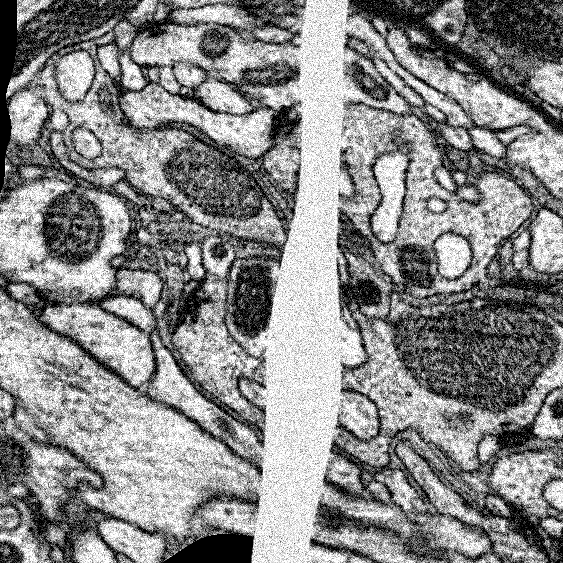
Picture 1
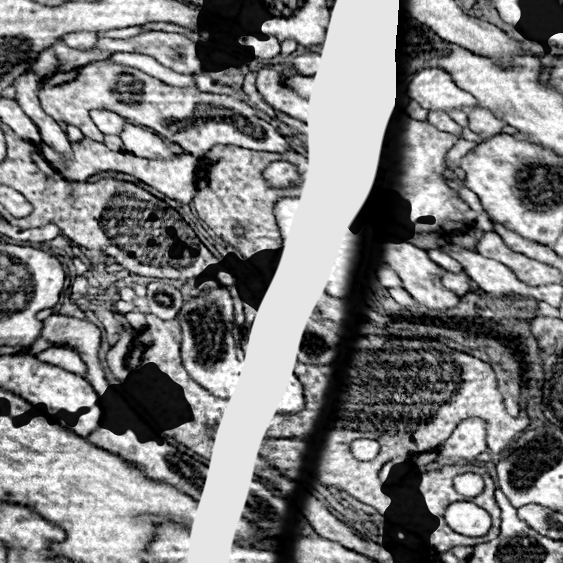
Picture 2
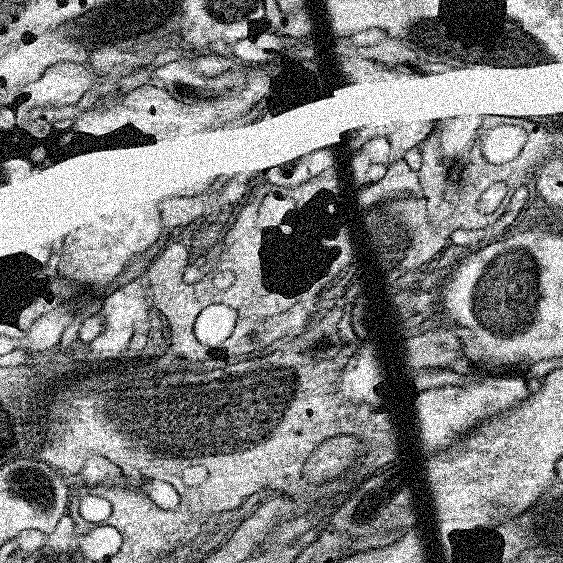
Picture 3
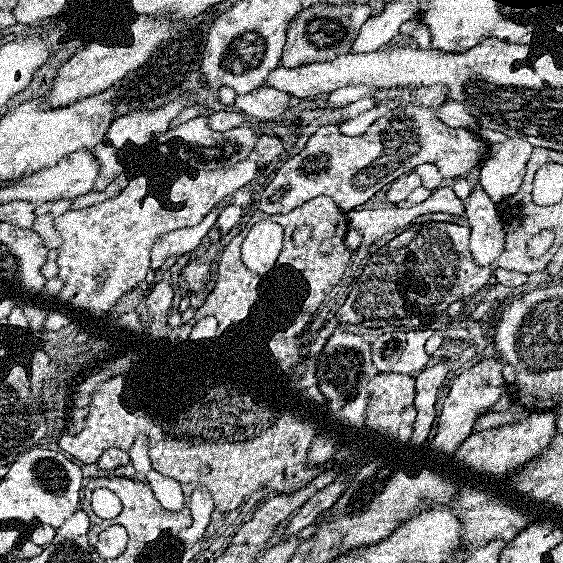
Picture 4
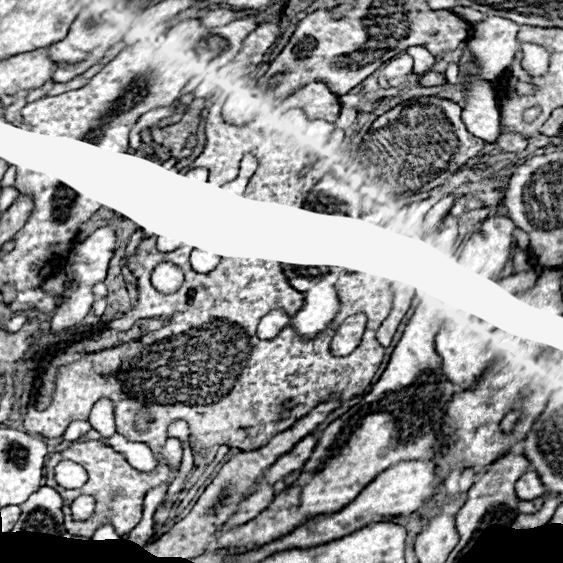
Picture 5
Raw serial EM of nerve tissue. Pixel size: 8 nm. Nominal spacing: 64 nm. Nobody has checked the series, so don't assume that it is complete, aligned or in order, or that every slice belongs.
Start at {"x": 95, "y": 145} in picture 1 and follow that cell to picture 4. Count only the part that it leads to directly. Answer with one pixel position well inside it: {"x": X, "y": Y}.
{"x": 539, "y": 243}

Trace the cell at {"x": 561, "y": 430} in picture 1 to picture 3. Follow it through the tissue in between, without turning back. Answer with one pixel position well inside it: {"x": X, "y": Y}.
{"x": 95, "y": 468}

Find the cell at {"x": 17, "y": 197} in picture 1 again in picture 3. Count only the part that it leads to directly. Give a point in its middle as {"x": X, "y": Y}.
{"x": 529, "y": 299}

